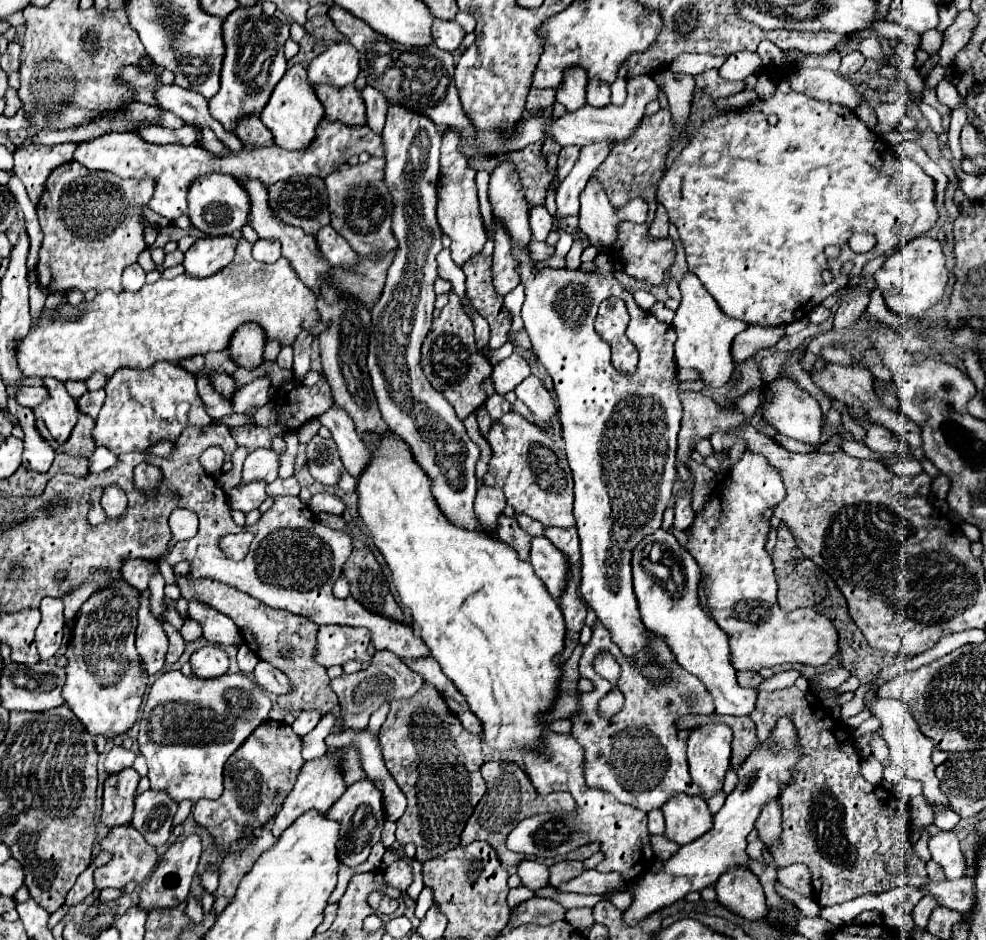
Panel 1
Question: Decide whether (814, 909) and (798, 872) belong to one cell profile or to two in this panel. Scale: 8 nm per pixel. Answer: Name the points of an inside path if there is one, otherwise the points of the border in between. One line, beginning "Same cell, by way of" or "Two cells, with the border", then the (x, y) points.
Two cells, with the border (777, 879), (784, 886), (787, 886), (788, 888), (795, 890), (796, 892), (798, 892), (798, 894), (801, 894), (805, 897), (813, 897)

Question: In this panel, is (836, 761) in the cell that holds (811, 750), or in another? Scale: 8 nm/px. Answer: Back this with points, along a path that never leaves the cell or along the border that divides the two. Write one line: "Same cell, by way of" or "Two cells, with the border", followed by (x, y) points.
Same cell, by way of (842, 758), (838, 763)

